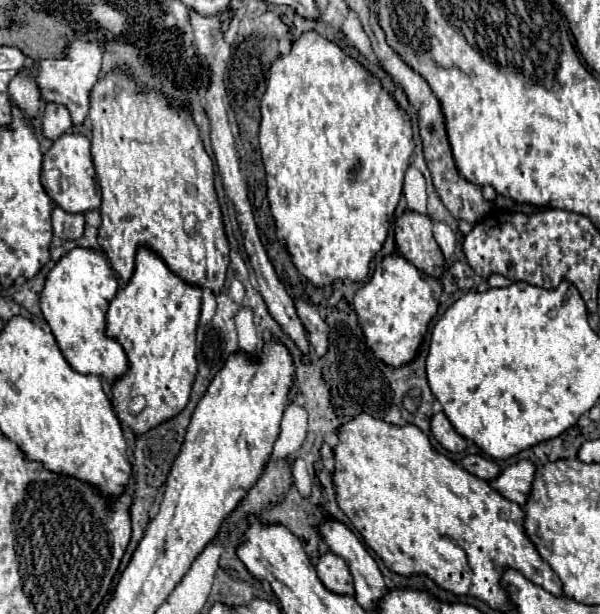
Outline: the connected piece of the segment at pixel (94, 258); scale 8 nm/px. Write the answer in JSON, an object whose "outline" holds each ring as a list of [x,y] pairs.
{"outline":[[[77,246],[51,268],[41,292],[41,312],[71,368],[81,374],[103,376],[107,382],[119,378],[129,366],[121,344],[105,334],[105,312],[117,290],[119,282],[107,262],[107,256],[103,252]]]}

